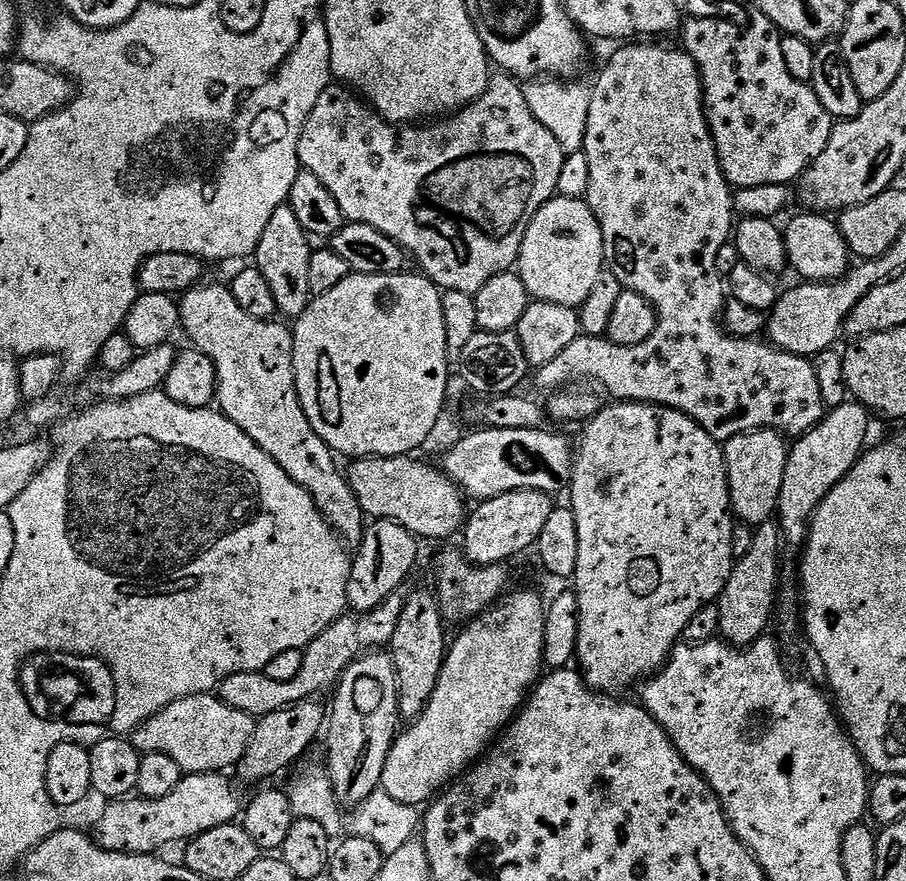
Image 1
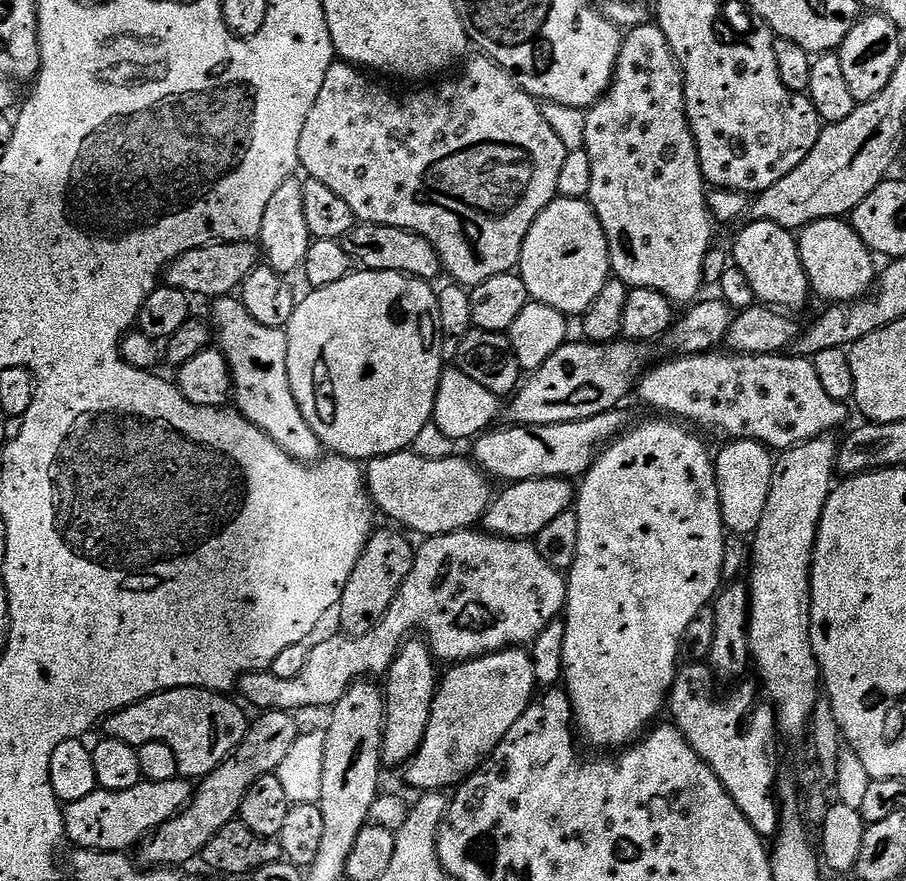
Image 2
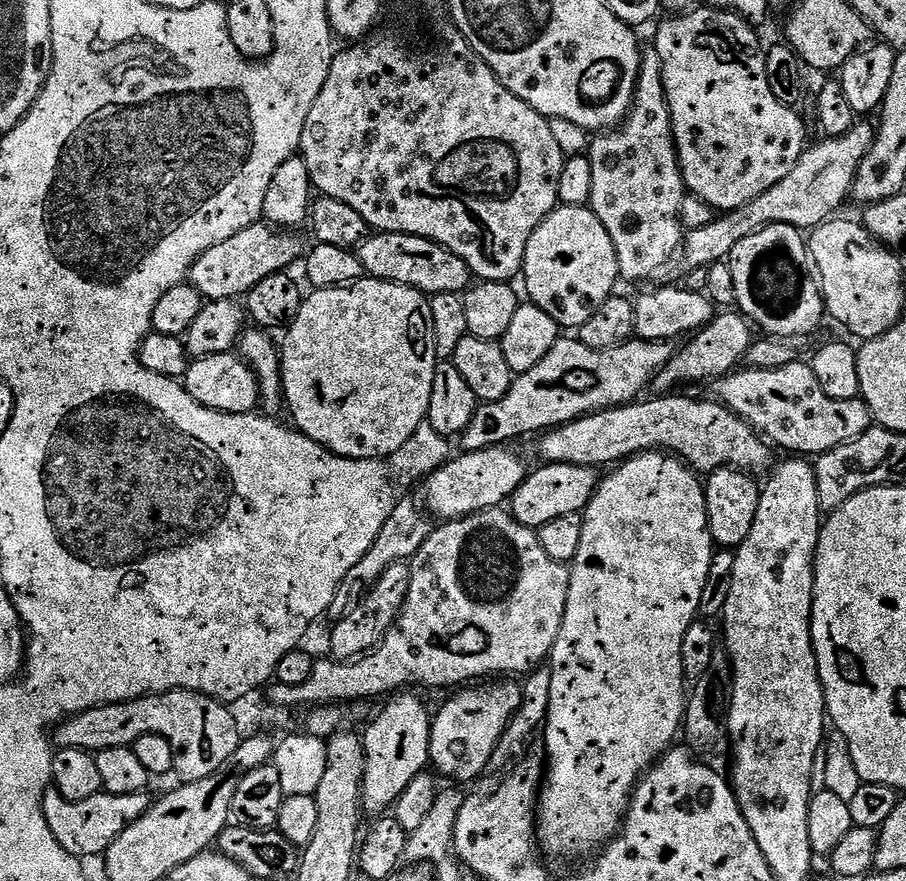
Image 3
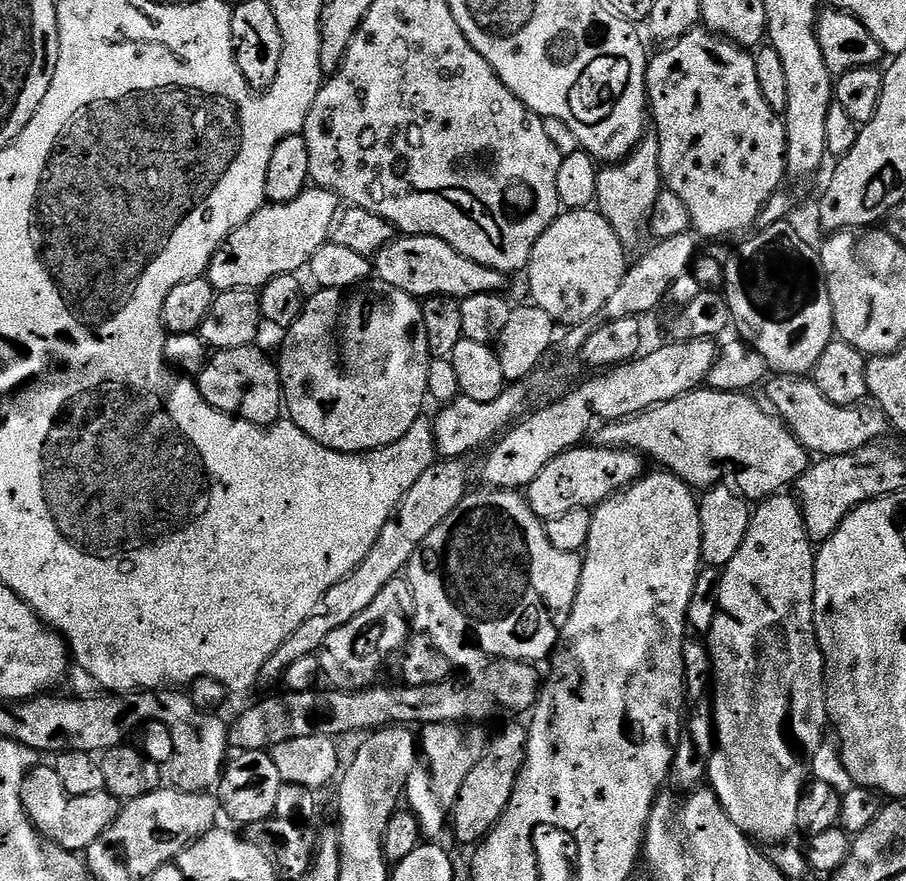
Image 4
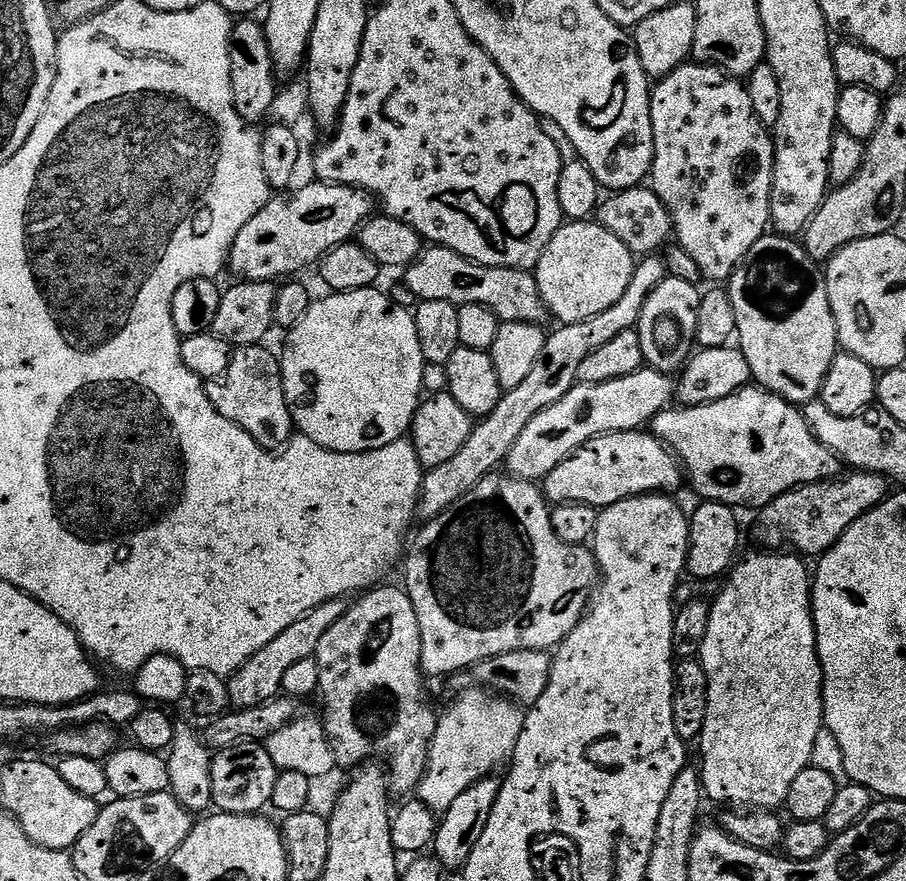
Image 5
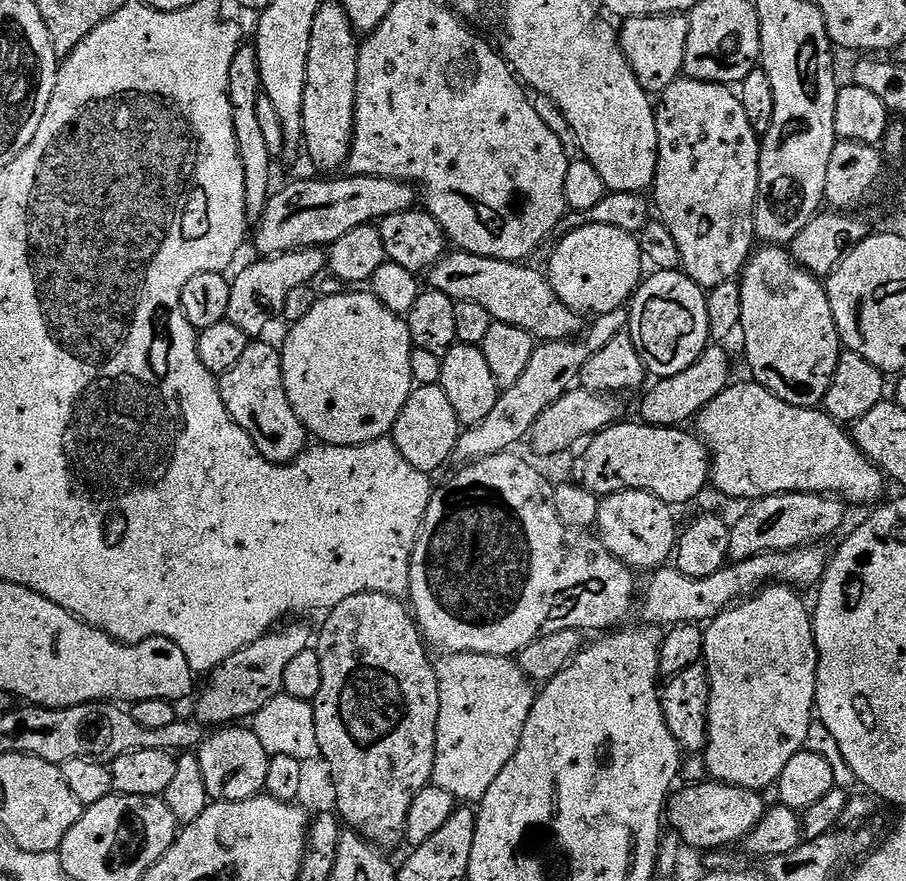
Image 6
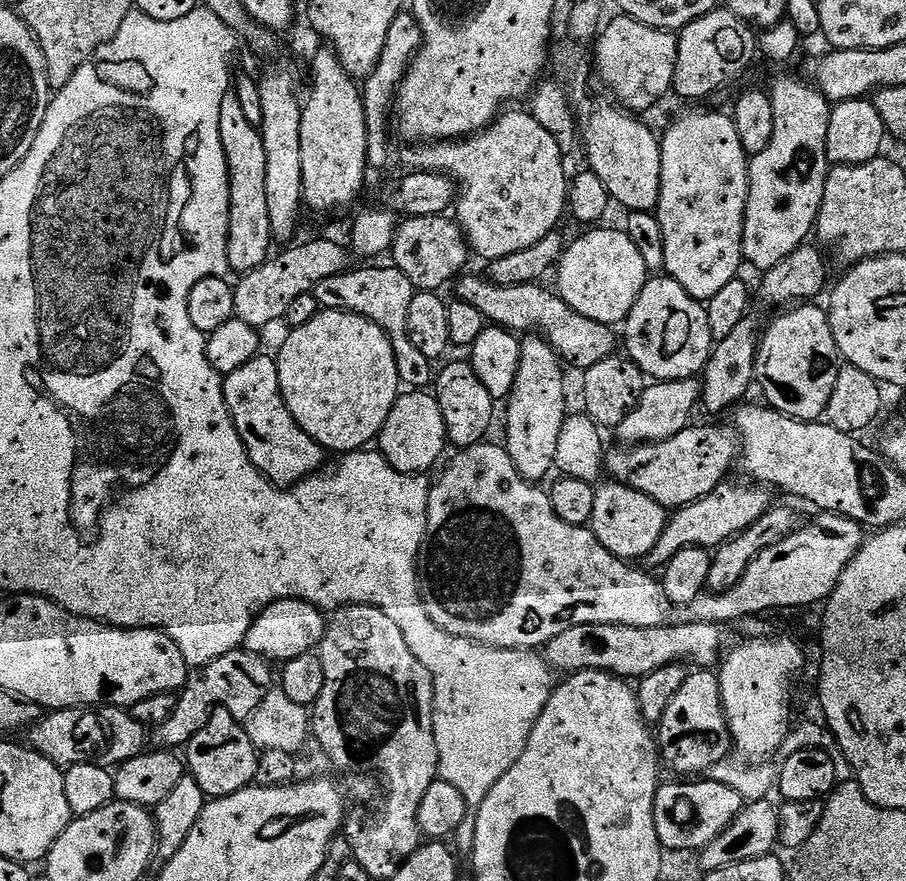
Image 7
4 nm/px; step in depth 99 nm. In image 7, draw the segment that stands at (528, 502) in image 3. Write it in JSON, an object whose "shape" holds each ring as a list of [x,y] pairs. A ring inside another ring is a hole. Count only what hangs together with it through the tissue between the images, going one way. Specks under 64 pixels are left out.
{"shape":[[[704,424],[701,428],[689,426],[683,428],[674,438],[662,440],[655,444],[642,444],[639,446],[624,447],[619,446],[607,453],[606,472],[617,484],[626,484],[629,488],[636,488],[642,494],[654,498],[665,510],[675,510],[685,508],[688,504],[693,504],[701,500],[710,490],[725,483],[729,479],[728,471],[732,468],[732,463],[738,460],[738,436],[731,427],[715,428],[712,424]]]}

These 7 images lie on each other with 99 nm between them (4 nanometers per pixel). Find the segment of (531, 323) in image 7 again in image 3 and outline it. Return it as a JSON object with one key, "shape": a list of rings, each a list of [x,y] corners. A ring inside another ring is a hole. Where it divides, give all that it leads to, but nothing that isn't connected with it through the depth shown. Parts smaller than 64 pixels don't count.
{"shape":[[[376,232],[360,241],[355,254],[371,279],[410,286],[431,298],[438,294],[468,291],[473,283],[472,271],[450,250],[421,236],[407,236],[401,232]]]}

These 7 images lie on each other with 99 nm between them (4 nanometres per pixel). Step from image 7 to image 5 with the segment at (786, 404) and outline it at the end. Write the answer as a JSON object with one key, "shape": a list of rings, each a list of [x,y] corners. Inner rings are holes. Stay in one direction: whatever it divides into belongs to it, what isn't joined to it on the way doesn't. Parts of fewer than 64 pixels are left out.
{"shape":[[[765,234],[750,246],[742,262],[732,271],[726,287],[734,302],[738,347],[746,362],[750,362],[752,380],[789,404],[800,406],[817,399],[838,351],[828,282],[818,261],[810,256],[799,239],[788,234]]]}

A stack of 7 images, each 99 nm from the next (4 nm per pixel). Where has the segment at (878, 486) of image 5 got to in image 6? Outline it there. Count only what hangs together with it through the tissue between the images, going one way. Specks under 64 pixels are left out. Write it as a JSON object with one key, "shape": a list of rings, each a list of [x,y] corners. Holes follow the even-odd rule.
{"shape":[[[788,492],[785,496],[768,496],[755,501],[737,524],[731,525],[728,559],[749,560],[765,552],[793,552],[795,548],[819,545],[819,540],[832,536],[844,524],[845,505],[822,494]]]}

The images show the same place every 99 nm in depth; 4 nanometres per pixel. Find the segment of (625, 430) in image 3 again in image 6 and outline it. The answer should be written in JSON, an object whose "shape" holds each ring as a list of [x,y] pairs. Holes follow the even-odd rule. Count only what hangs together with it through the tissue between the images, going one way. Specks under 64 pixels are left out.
{"shape":[[[755,382],[736,384],[724,389],[718,398],[705,406],[695,417],[695,431],[703,440],[710,457],[710,480],[724,496],[732,500],[755,502],[768,496],[785,496],[788,492],[831,494],[845,505],[872,504],[876,506],[885,499],[886,477],[875,464],[860,452],[855,439],[848,436],[843,427],[832,420],[827,412],[814,408],[794,408],[770,394]]]}

